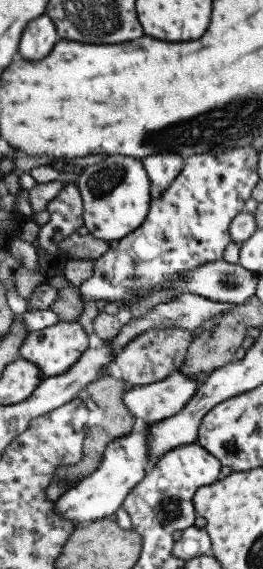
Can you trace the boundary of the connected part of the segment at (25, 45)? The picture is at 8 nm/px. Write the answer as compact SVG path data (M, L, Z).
M39 16L31 20L31 24L23 30L19 54L25 60L41 60L45 58L57 44L55 24L47 16Z

